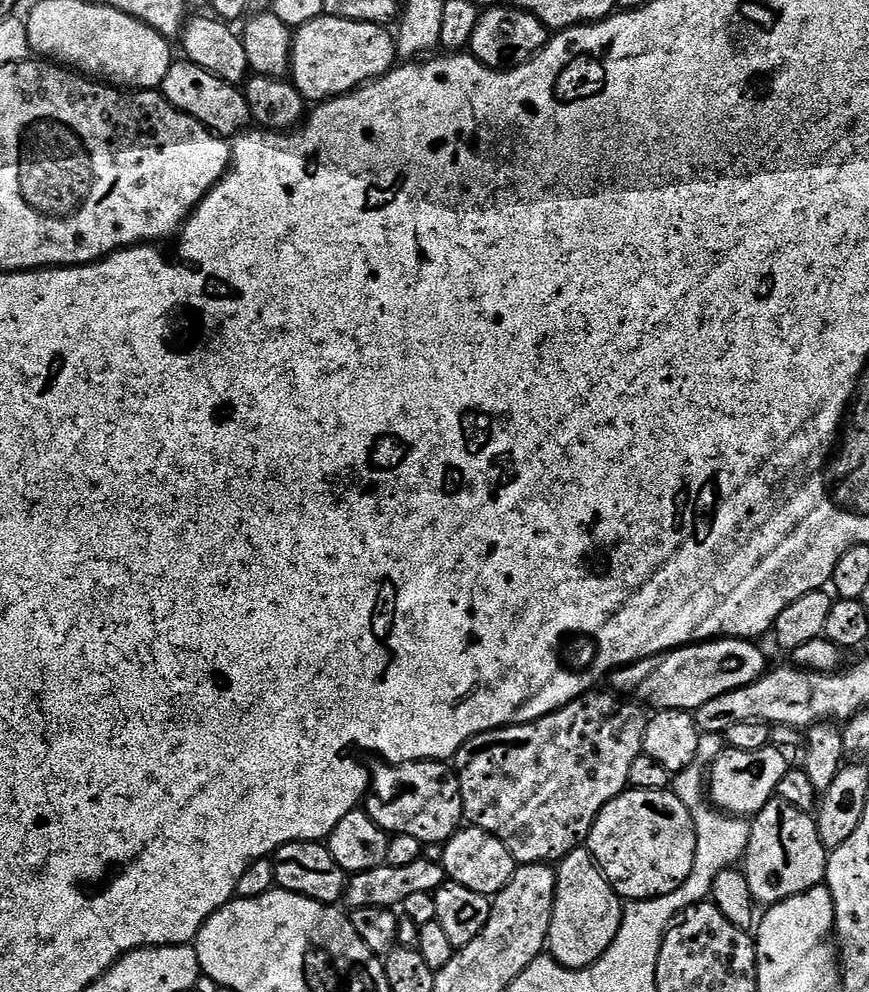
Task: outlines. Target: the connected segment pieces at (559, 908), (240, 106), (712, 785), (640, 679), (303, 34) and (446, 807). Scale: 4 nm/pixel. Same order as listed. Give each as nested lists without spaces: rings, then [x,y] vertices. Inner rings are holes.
[[[587,847],[575,848],[569,856],[559,861],[556,868],[556,901],[550,918],[547,955],[553,956],[563,968],[591,968],[594,962],[598,962],[598,958],[602,958],[602,954],[606,954],[606,950],[614,942],[623,916],[622,899],[611,888],[610,882],[592,859]]]
[[[186,58],[177,59],[170,66],[162,85],[162,94],[178,111],[202,122],[217,136],[235,138],[253,123],[250,106],[237,85],[227,84],[222,78],[202,70],[202,66],[192,64]]]
[[[725,747],[706,776],[706,792],[711,803],[719,811],[741,818],[755,817],[776,796],[778,782],[787,774],[790,767],[789,757],[781,749],[759,748],[758,750],[738,750]]]
[[[717,638],[687,644],[685,648],[674,648],[671,652],[659,652],[649,660],[616,669],[610,677],[610,688],[621,697],[631,698],[644,706],[653,704],[653,709],[662,712],[695,713],[697,708],[706,706],[710,698],[750,686],[764,675],[769,664],[758,645],[751,640]]]
[[[327,14],[295,29],[292,38],[290,79],[308,102],[323,102],[333,96],[355,92],[391,72],[397,63],[396,40],[387,27],[347,20]]]
[[[415,760],[409,764],[388,764],[380,766],[371,777],[366,797],[366,811],[382,830],[392,836],[410,834],[410,838],[418,838],[420,843],[444,844],[458,831],[464,820],[464,807],[460,793],[460,779],[447,763],[439,760]]]

